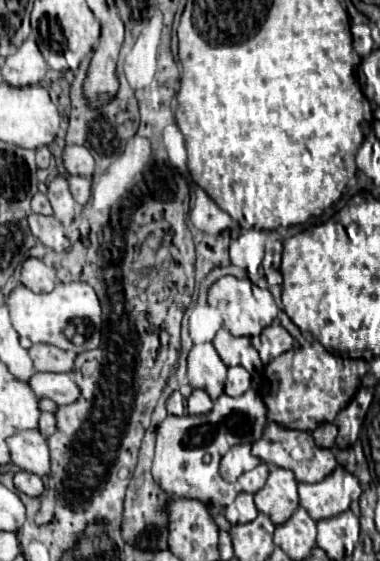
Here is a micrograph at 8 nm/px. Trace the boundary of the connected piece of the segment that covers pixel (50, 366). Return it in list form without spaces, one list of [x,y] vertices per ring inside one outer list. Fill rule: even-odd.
[[[32,344],[28,350],[36,372],[72,372],[76,354],[50,344]]]

